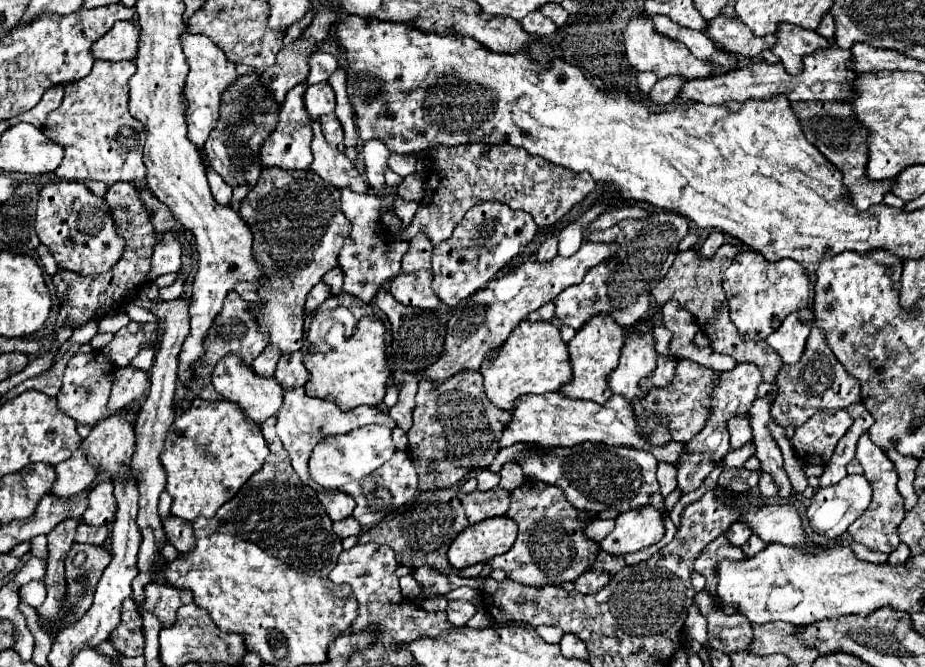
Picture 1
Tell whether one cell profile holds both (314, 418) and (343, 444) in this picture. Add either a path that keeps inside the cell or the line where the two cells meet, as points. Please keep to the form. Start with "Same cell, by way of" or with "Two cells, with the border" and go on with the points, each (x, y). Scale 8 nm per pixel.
Two cells, with the border (319, 490), (318, 485), (309, 477), (308, 472), (308, 458), (310, 458), (313, 449), (321, 439), (329, 435), (349, 433), (349, 431), (356, 429)

